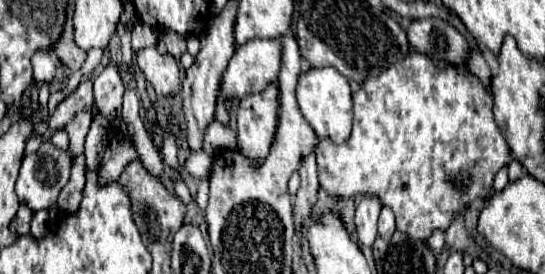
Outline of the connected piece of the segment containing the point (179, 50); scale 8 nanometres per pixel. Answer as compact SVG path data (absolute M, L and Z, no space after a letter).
M167 31L163 37L163 41L166 44L167 52L176 60L186 52L186 39L173 31Z

